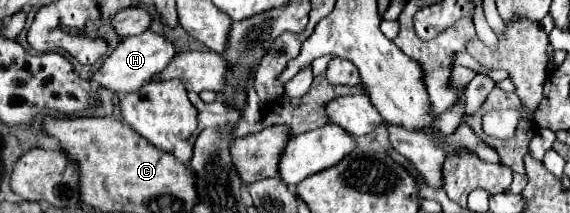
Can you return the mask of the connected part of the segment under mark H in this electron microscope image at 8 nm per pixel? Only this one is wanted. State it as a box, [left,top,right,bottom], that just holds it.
[90,30,174,94]

